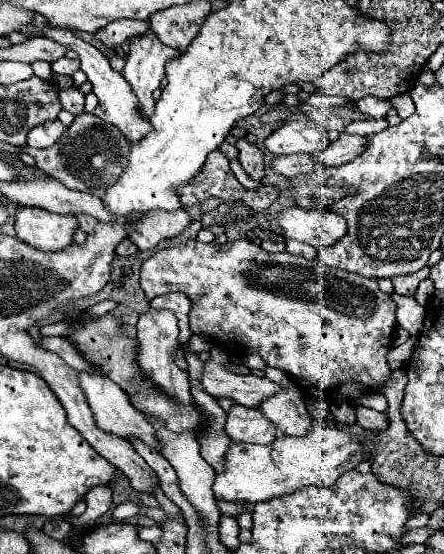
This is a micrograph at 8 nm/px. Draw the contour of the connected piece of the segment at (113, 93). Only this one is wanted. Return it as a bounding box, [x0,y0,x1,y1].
[36,16,150,144]

